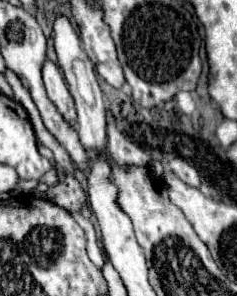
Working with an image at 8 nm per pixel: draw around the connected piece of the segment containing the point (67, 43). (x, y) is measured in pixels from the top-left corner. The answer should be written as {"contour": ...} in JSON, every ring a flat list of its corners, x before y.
{"contour":[[58,17,54,23,54,47,58,53,58,65,64,71,70,95,76,101,76,109,78,109,78,135,80,135,80,143,86,149,100,149,104,151,108,145,106,139,106,105,104,105,104,97,100,91,100,85,96,81,96,73,94,73,94,65,88,61,88,55,82,49,80,37,76,33,76,29,72,27,72,23,66,17]]}

